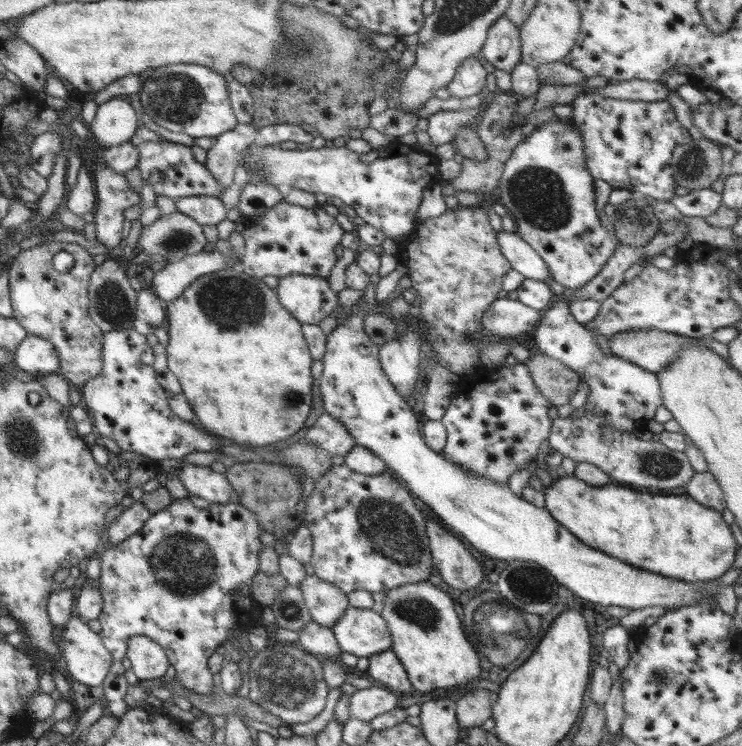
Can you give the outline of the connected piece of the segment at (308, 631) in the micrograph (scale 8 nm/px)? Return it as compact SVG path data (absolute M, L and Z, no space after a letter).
M312 621L308 622L308 624L297 633L300 635L297 645L316 658L336 659L344 654L340 651L340 647L338 647L338 643L336 643L336 638L331 628L320 626L320 624Z

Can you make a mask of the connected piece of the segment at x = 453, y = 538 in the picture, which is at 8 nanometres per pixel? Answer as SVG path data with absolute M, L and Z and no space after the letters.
M425 511L425 529L429 536L433 565L452 589L470 590L480 584L482 570L478 560L466 549L459 536Z

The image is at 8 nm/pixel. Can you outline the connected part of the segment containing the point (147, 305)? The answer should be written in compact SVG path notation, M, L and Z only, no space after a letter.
M147 287L137 292L137 312L133 328L144 336L154 333L155 326L160 326L166 319L165 305L166 302Z

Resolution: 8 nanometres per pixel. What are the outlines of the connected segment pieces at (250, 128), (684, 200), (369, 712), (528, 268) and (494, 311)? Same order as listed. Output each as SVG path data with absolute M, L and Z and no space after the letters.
M238 123L233 130L215 138L213 148L208 150L206 169L221 184L222 192L233 182L234 169L246 149L259 141L259 130L254 123Z
M711 188L692 190L683 196L675 195L670 202L684 216L700 216L701 218L715 215L716 210L723 206L721 194Z
M376 686L358 689L349 702L350 716L370 723L374 717L397 708L399 695L388 689Z
M497 232L498 246L512 269L523 278L546 282L552 279L548 265L541 256L516 233Z
M497 298L484 311L482 326L504 339L530 335L537 327L542 313L527 307L518 299Z

